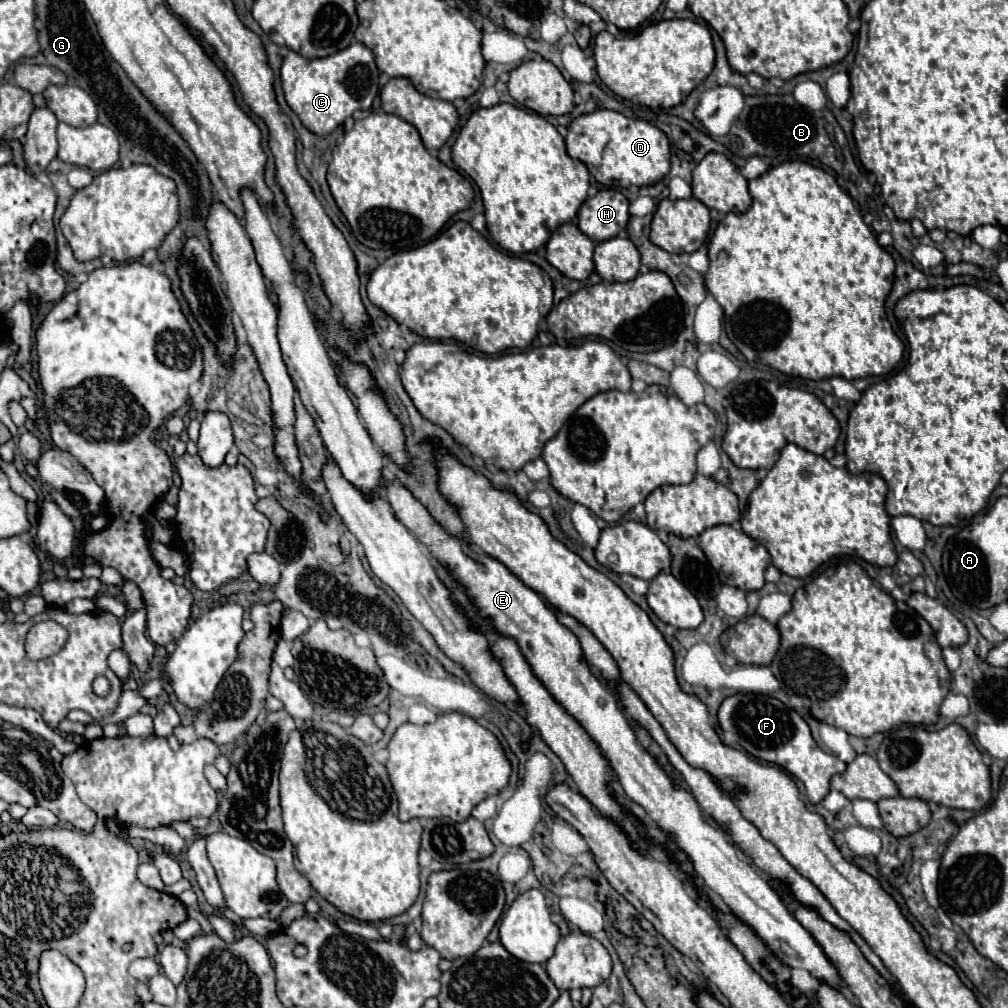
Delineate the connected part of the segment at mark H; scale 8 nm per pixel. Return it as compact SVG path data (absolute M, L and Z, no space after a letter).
M609 188L599 190L593 198L587 198L577 214L579 230L583 230L583 234L587 234L593 242L603 242L603 240L615 238L627 226L627 222L629 222L629 200L621 192L609 190Z

